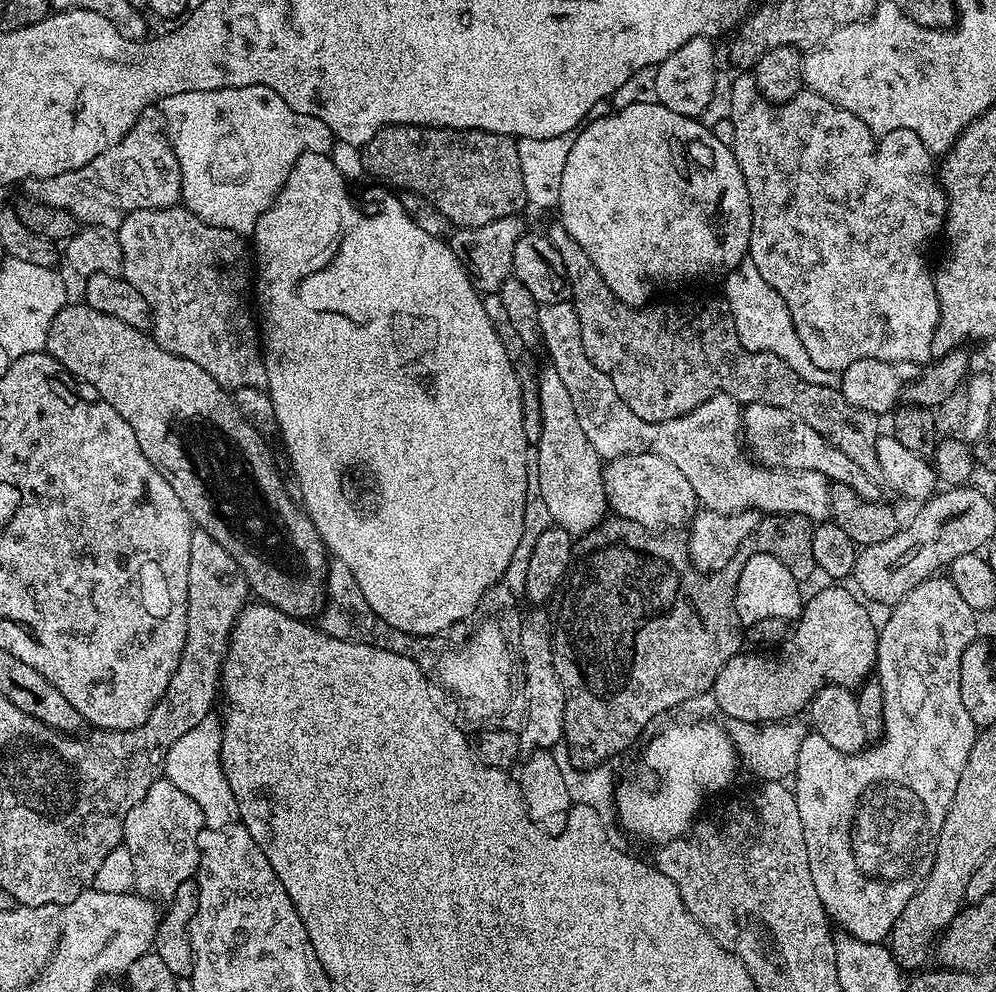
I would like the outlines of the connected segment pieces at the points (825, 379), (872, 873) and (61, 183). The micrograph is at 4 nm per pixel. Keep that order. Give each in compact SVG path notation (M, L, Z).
M745 258L734 271L723 277L722 284L724 284L723 299L728 301L734 314L734 326L746 350L765 352L782 358L782 362L786 362L790 370L806 378L806 382L830 385L837 383L837 373L822 370L822 366L814 366L810 354L806 354L806 346L802 346L802 338L798 338L798 330L794 330L794 322L790 318L786 302L778 294L778 290L774 290L774 286L770 286L770 282L762 278L762 273L758 271L758 266L754 266L752 260Z
M937 574L924 580L903 601L891 609L888 621L879 629L876 641L875 675L882 682L884 695L884 734L863 752L843 752L834 750L826 738L815 734L805 735L802 750L798 750L798 766L794 777L794 791L798 802L798 818L802 818L802 834L806 834L806 858L810 858L810 878L814 878L814 890L818 890L818 898L824 911L833 925L844 927L848 936L864 943L878 944L889 939L894 922L902 910L906 910L906 902L914 898L920 889L920 880L912 880L912 872L908 867L912 860L924 860L921 864L921 877L930 874L930 866L934 866L934 854L938 846L938 838L942 834L942 822L946 822L946 814L950 810L950 802L954 802L954 790L958 790L958 778L962 778L962 766L966 766L966 758L970 758L970 746L974 746L978 727L966 712L962 704L962 693L959 685L959 675L962 674L962 654L978 636L976 631L977 613L966 604L966 601L955 588L952 579L947 575Z
M153 106L138 114L122 142L110 146L106 154L98 154L94 162L66 174L23 181L23 188L27 199L58 206L58 210L74 214L81 225L101 224L119 229L120 223L134 210L177 207L181 203L182 174L172 143L168 141L164 115L159 107Z

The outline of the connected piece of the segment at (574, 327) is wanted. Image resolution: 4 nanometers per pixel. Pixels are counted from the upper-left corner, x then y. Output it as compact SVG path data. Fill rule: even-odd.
M568 300L557 304L541 304L538 322L544 339L543 349L548 350L548 356L552 359L549 360L551 367L558 370L566 391L570 393L570 402L574 402L574 414L578 414L578 424L585 431L586 438L590 438L590 446L594 446L596 453L605 461L639 452L658 454L666 458L666 462L674 462L674 466L678 466L678 470L682 470L682 474L690 478L690 486L694 486L697 501L710 511L736 513L756 509L761 514L802 514L809 518L815 517L815 512L821 512L824 515L821 517L831 517L832 484L825 476L810 470L790 472L786 468L765 468L763 464L749 459L742 443L742 406L725 392L714 394L709 400L702 402L702 406L690 410L690 414L679 416L670 422L646 422L638 418L638 414L634 414L634 410L630 410L630 406L626 406L622 398L618 398L614 382L610 382L610 378L602 374L602 370L598 370L598 366L594 366L590 358L586 358L578 314Z

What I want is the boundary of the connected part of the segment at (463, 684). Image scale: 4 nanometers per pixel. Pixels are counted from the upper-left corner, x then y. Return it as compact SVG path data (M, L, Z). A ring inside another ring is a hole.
M333 559L328 565L324 608L318 617L318 627L321 632L339 640L353 640L355 644L369 644L394 654L402 654L413 660L433 685L441 684L457 692L466 703L484 712L504 712L512 700L512 675L518 672L522 624L520 614L513 605L516 598L507 587L497 585L495 594L500 608L486 617L482 624L461 622L436 636L415 636L395 631L382 623L378 614L370 610L370 602L366 602L362 586L358 586L354 574L350 574L350 566Z

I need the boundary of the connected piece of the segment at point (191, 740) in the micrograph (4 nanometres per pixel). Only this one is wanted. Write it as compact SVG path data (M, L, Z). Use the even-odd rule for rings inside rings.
M210 714L194 730L186 730L174 746L170 746L170 754L164 763L163 775L182 794L187 794L189 798L194 798L198 802L198 810L202 810L202 818L206 828L225 828L237 823L238 813L234 794L230 790L230 782L226 782L226 774L222 770L220 761L220 729L222 727L219 719L215 720L215 715Z

